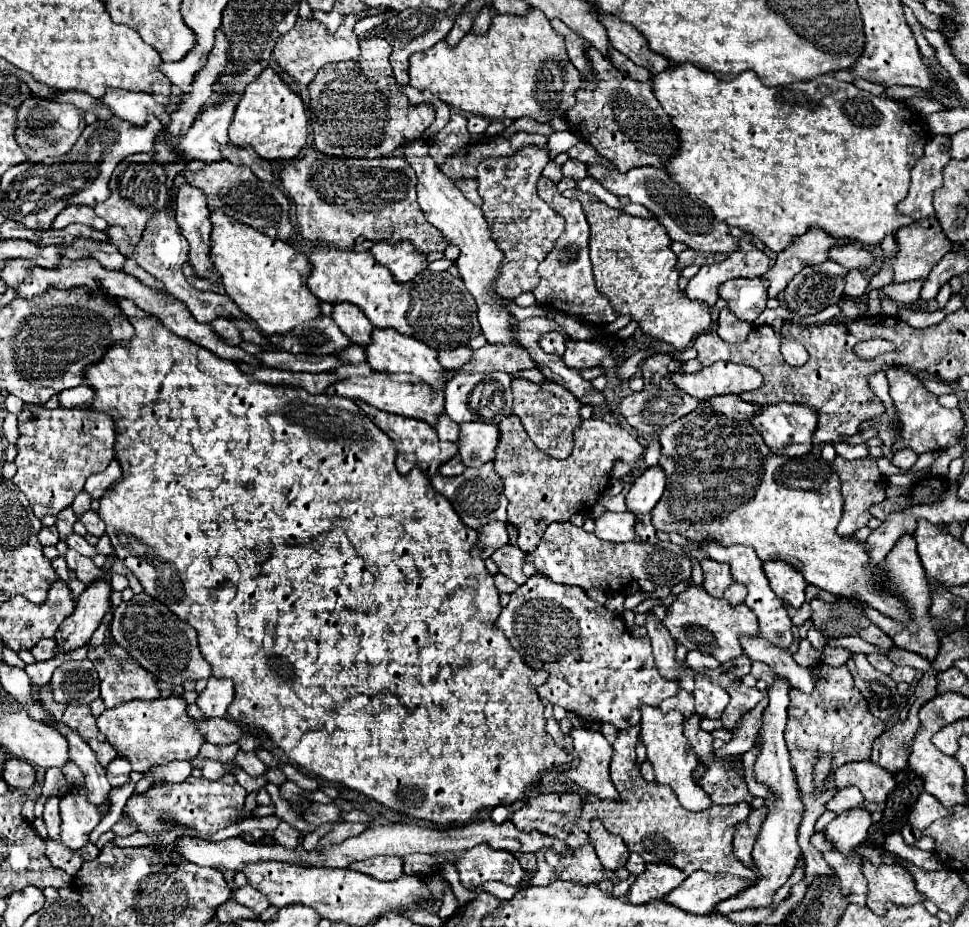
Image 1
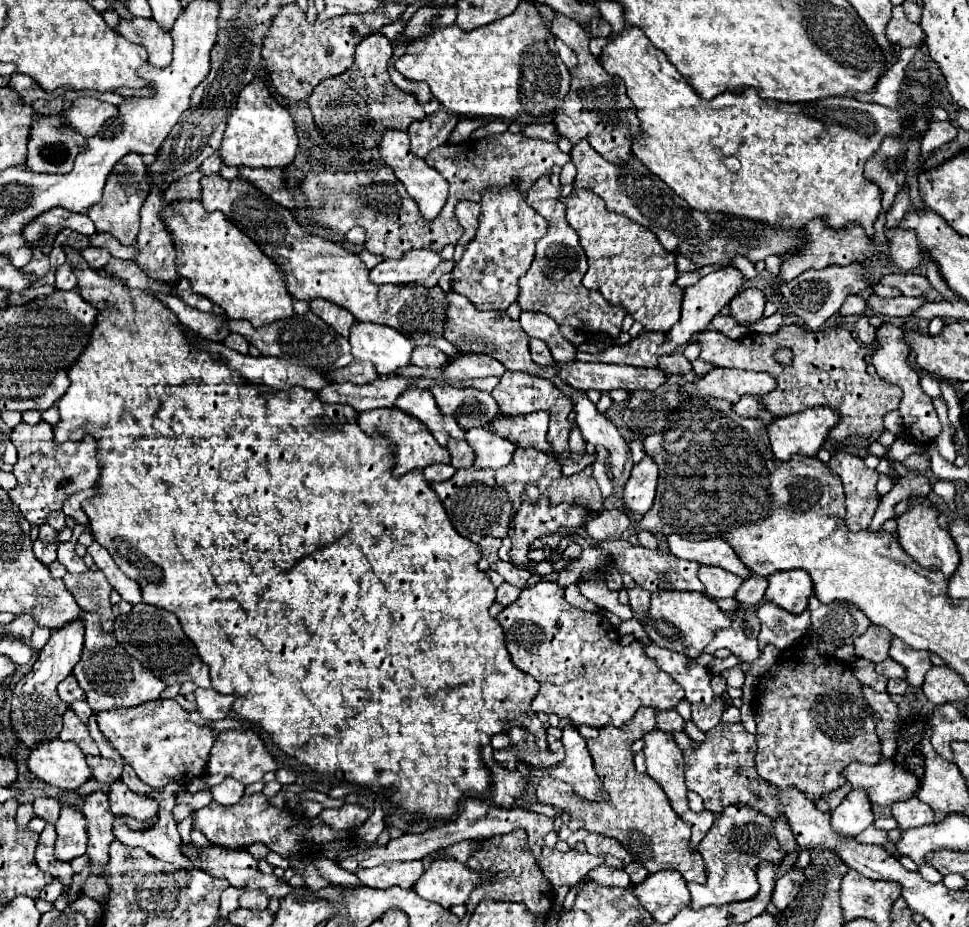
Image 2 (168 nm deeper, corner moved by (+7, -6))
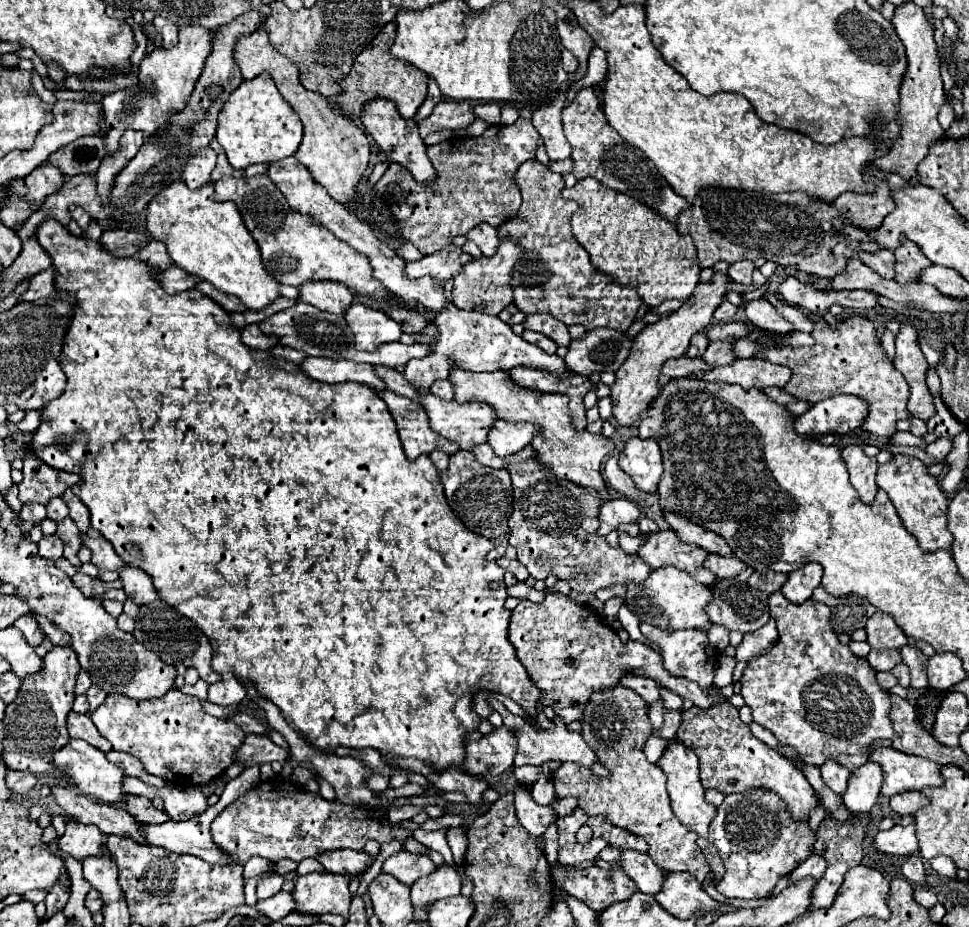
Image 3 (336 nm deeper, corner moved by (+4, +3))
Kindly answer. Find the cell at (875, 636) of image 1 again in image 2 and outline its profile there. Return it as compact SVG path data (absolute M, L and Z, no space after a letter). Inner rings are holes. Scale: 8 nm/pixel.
M872 624L872 626L854 642L856 656L858 656L858 658L872 660L872 662L882 662L882 660L888 658L890 640L892 640L892 634L890 634L886 628Z

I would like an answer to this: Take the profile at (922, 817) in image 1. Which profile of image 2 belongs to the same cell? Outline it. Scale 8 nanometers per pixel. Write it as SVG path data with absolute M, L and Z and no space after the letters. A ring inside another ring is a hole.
M916 796L892 804L892 816L898 822L900 830L918 828L918 826L926 826L926 824L934 822L932 808L928 804L924 804L922 800L918 800Z

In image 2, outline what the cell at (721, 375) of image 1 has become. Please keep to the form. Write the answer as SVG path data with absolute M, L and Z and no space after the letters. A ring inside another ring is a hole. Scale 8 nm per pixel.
M716 368L704 374L698 382L684 386L684 394L692 398L722 398L736 402L744 394L762 396L776 386L776 380L770 380L768 374L748 372L748 370L728 370Z

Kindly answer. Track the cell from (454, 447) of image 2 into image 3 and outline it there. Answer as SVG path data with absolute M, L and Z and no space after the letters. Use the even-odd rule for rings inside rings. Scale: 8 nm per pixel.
M487 443L473 447L473 455L481 465L505 469L511 475L515 509L509 519L509 545L517 549L517 559L527 567L533 579L545 581L549 575L555 575L579 593L595 593L609 583L641 583L647 579L651 567L647 567L639 555L629 555L619 545L613 547L605 537L597 535L597 515L603 499L595 489L559 479L537 459L509 463L497 457Z

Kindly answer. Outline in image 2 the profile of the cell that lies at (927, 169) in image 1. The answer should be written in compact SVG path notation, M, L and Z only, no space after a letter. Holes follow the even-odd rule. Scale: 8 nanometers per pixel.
M884 228L884 234L888 238L888 254L894 266L902 270L912 270L920 266L922 260L922 250L920 242L916 240L916 232L908 228Z

